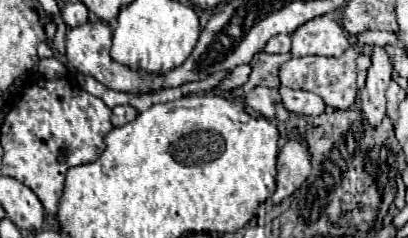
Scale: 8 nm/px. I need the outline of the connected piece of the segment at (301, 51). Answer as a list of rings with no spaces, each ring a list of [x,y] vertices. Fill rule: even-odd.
[[[314,17],[306,21],[292,35],[292,57],[320,55],[320,57],[340,57],[350,47],[344,29],[330,17]]]

